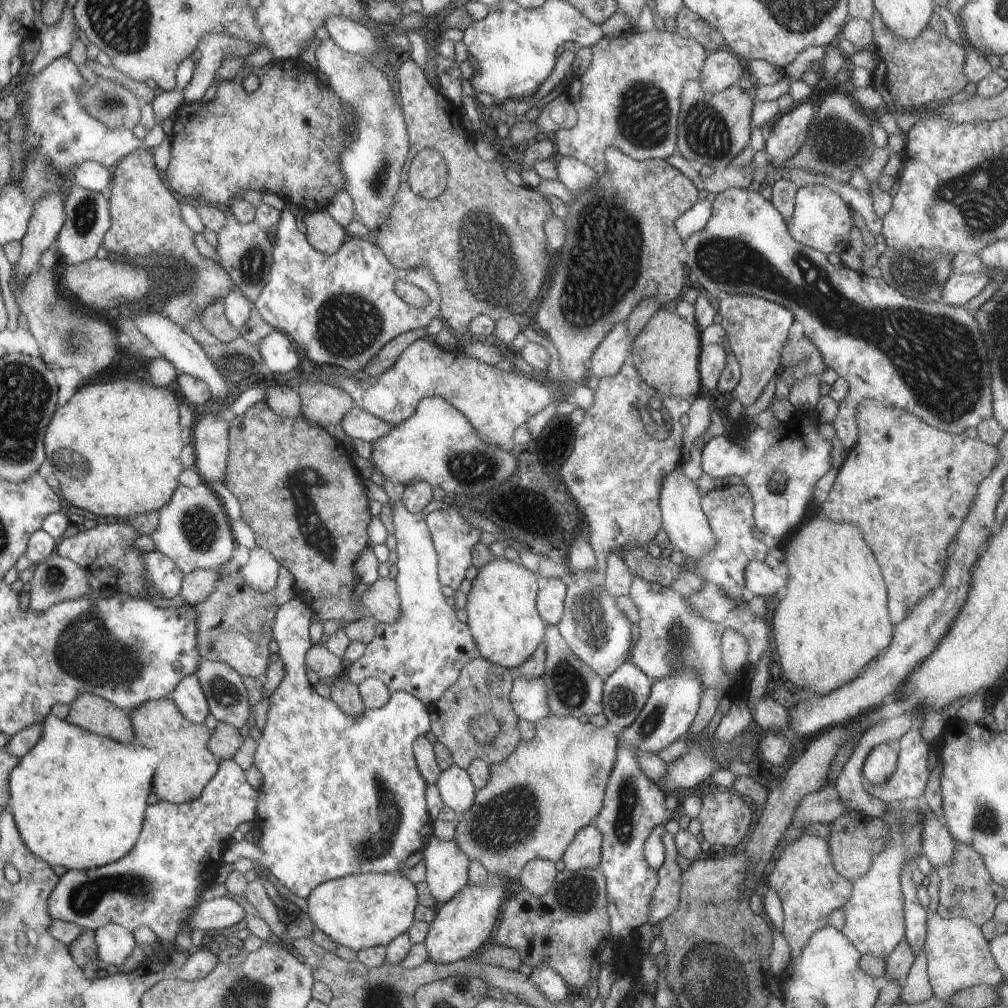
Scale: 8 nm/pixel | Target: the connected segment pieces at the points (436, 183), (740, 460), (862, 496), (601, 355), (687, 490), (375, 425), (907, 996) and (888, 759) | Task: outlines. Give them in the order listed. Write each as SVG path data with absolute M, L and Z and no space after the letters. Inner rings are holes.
M424 148L410 158L405 180L417 196L424 199L438 198L447 190L450 177L447 160L439 151Z
M794 412L779 427L746 434L742 442L730 444L720 436L706 442L702 452L702 469L710 477L739 476L754 502L755 526L770 538L784 540L803 522L806 508L815 502L818 480L832 468L832 444L818 432L817 418L808 412Z
M872 400L860 402L856 412L857 442L852 450L846 452L832 490L822 502L823 517L832 522L850 522L860 526L881 568L887 598L910 609L920 598L940 586L956 532L970 512L980 480L996 466L998 448L965 433L952 435L936 430L906 410L882 406Z
M626 321L616 324L604 341L594 350L588 365L591 375L602 379L615 376L625 366L625 360L630 352L630 334Z
M678 464L676 470L672 470L662 478L658 502L662 514L662 528L670 538L668 548L681 552L688 562L694 563L716 546L716 538L701 508L700 490L696 482L682 472L682 467L682 464Z
M357 407L346 414L340 426L346 436L370 444L388 436L393 428L390 423L383 422L382 419L375 418L374 415Z
M922 950L916 956L916 960L912 964L908 976L906 976L906 981L902 985L900 1002L922 1003L933 998L927 966L926 952Z
M887 743L876 745L864 760L863 778L868 780L868 784L872 784L872 786L882 786L894 775L897 763L897 748L894 750Z

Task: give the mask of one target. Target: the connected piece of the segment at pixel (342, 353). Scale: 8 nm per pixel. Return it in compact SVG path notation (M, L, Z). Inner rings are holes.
M288 208L282 210L281 215L268 284L260 290L253 307L272 328L290 335L308 360L320 365L342 366L360 376L368 362L392 338L424 329L434 318L441 319L440 290L430 270L400 270L392 266L375 243L357 237L344 242L337 254L323 254L298 230L299 220ZM396 280L410 282L424 290L430 302L424 308L413 308L396 294Z

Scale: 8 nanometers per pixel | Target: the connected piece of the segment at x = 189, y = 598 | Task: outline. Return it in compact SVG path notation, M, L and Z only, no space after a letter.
M225 569L221 570L196 570L182 578L182 589L178 596L186 602L186 606L194 607L203 601L216 589L216 582L225 576Z

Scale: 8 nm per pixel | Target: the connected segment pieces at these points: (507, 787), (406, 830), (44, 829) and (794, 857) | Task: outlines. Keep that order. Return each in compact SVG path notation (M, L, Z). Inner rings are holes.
M550 715L546 716L546 718L542 718L542 720L538 720L535 728L536 736L534 736L532 740L521 741L520 745L508 759L490 767L490 776L486 786L477 790L474 804L472 804L464 814L458 814L456 820L455 840L456 843L459 844L459 848L468 856L468 859L482 862L482 866L488 870L489 874L504 874L504 876L510 876L510 880L516 880L520 872L524 869L524 866L530 862L530 860L546 859L556 863L562 859L566 848L568 848L568 844L574 840L576 832L594 822L594 818L598 816L600 808L604 806L602 802L604 802L606 784L608 784L608 778L612 770L614 770L617 756L616 752L618 752L616 731L610 726L597 728L591 723L586 724L586 722L584 722L584 724L582 724L582 722L576 718Z
M295 597L286 603L280 603L279 612L275 617L274 626L274 640L278 644L280 651L278 656L284 664L286 675L282 678L282 682L270 698L270 709L266 718L264 728L260 730L261 736L257 742L256 752L254 753L254 767L256 767L262 774L263 783L260 786L260 793L258 798L258 814L256 814L255 826L260 832L258 840L254 843L252 840L241 841L232 846L224 854L224 863L236 862L240 858L247 857L256 862L260 871L271 872L274 878L280 881L282 886L285 886L291 893L300 898L308 898L311 893L324 885L324 882L330 880L340 879L354 874L367 873L398 873L400 868L404 866L406 858L412 856L414 852L422 851L425 848L426 840L432 834L432 824L430 824L430 816L426 812L426 800L424 800L424 792L426 792L426 782L416 766L416 760L413 754L414 740L420 736L426 735L431 731L431 714L429 706L420 702L414 695L408 694L405 691L392 691L390 699L382 708L364 708L364 712L360 716L351 716L343 712L343 708L334 703L330 698L320 696L314 686L310 684L307 678L307 653L313 646L309 628L312 624L311 609L299 597Z
M52 716L52 718L48 718L48 722L45 722L45 719L46 719L46 718L44 718L44 722L43 722L43 723L42 723L42 736L40 736L40 741L39 741L39 742L38 742L38 744L36 744L36 746L35 746L35 749L33 749L33 750L32 750L32 751L31 751L31 753L29 753L29 754L26 754L26 755L25 755L25 756L24 756L24 757L23 757L23 758L22 758L22 759L20 759L20 762L19 762L19 765L18 765L18 766L16 766L16 769L14 769L14 770L12 770L12 773L11 773L11 777L10 777L10 796L11 796L11 799L10 799L10 801L9 801L9 802L8 802L8 808L9 808L9 810L10 810L10 811L11 811L11 812L12 812L12 815L14 815L14 816L15 816L15 823L16 823L16 824L18 824L18 830L19 830L19 834L20 834L20 835L21 835L21 836L22 836L22 838L23 838L23 842L24 842L24 843L25 843L25 844L26 844L26 846L28 846L28 850L31 850L31 851L32 851L32 854L35 854L35 855L36 855L36 856L37 856L37 857L38 857L38 858L39 858L39 859L40 859L40 860L43 860L43 861L44 861L44 862L46 862L46 863L48 863L48 864L49 864L49 865L50 865L50 866L51 866L51 867L52 867L52 868L53 868L53 867L55 867L55 866L62 866L62 867L64 867L64 868L66 868L66 869L68 869L68 871L70 871L70 870L71 870L71 869L75 869L75 870L78 870L78 871L84 871L84 870L91 870L91 869L94 869L94 868L101 868L101 867L104 867L104 866L107 866L107 865L108 865L108 864L111 864L111 863L114 863L114 862L117 862L117 861L120 861L120 860L121 860L121 859L122 859L122 858L123 858L123 857L124 857L124 856L126 856L126 854L129 854L129 853L131 853L131 851L132 851L132 850L133 850L133 849L135 849L135 845L136 845L136 842L138 842L138 834L140 834L140 830L142 830L142 822L144 822L144 810L146 810L146 806L149 806L149 805L148 805L148 802L146 802L146 798L148 798L148 796L150 796L150 792L152 792L152 776L154 776L154 772L156 772L156 770L157 770L157 768L158 768L158 763L160 763L160 759L159 759L159 758L158 758L158 757L157 757L157 753L156 753L156 752L153 752L153 751L152 751L152 750L148 750L148 748L144 748L144 746L138 746L138 745L133 745L133 744L132 744L132 743L130 743L130 744L124 744L124 743L118 743L118 742L115 742L115 740L112 740L112 739L110 739L110 738L106 738L106 736L104 736L104 735L98 735L98 734L95 734L95 733L93 733L93 732L92 732L92 731L88 731L88 730L84 730L84 728L80 728L80 727L78 727L78 726L74 726L74 724L72 724L72 723L70 723L70 722L66 722L66 720L60 720L60 718L56 718L56 716Z
M805 834L777 854L774 863L774 870L766 877L765 883L782 900L784 923L781 932L790 945L792 958L798 958L810 936L828 925L828 915L842 909L850 900L853 884L835 872L826 838Z

